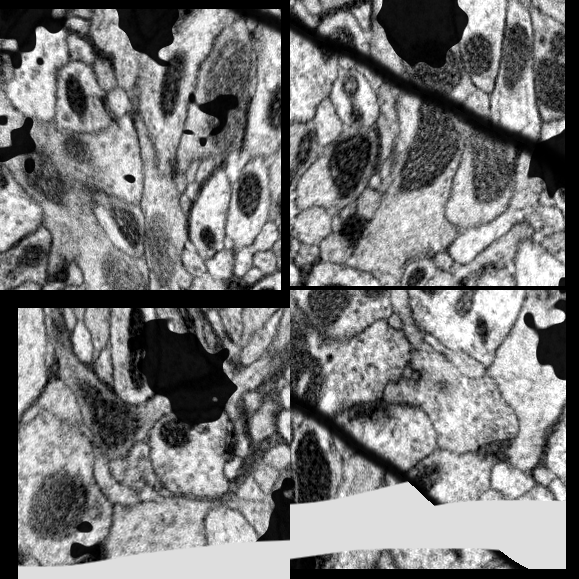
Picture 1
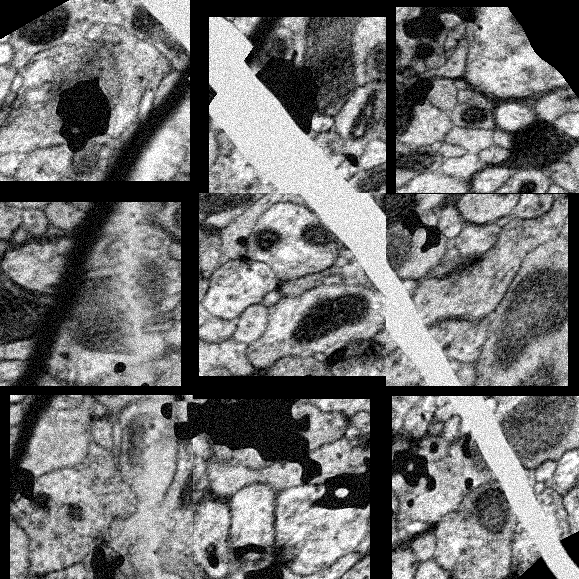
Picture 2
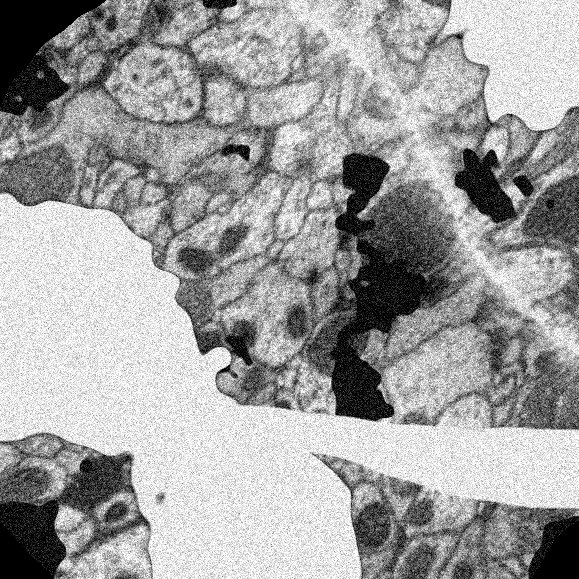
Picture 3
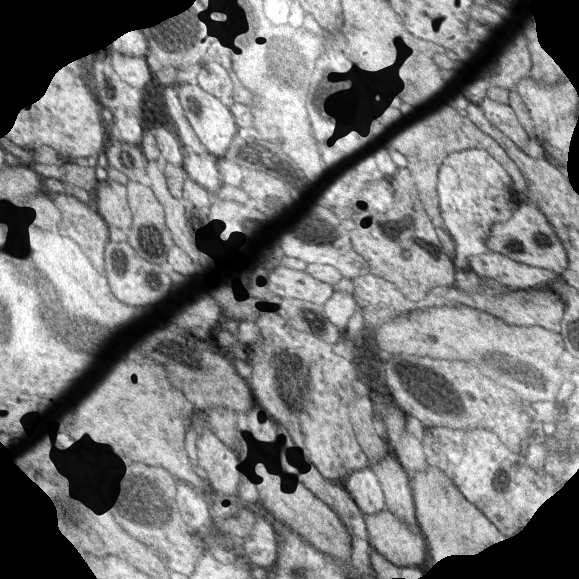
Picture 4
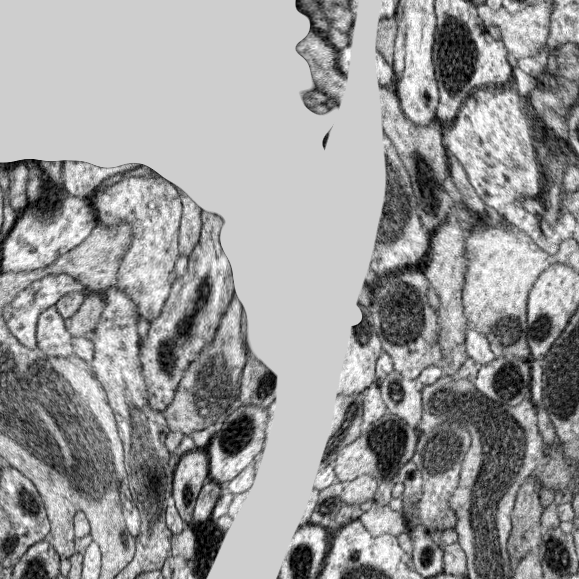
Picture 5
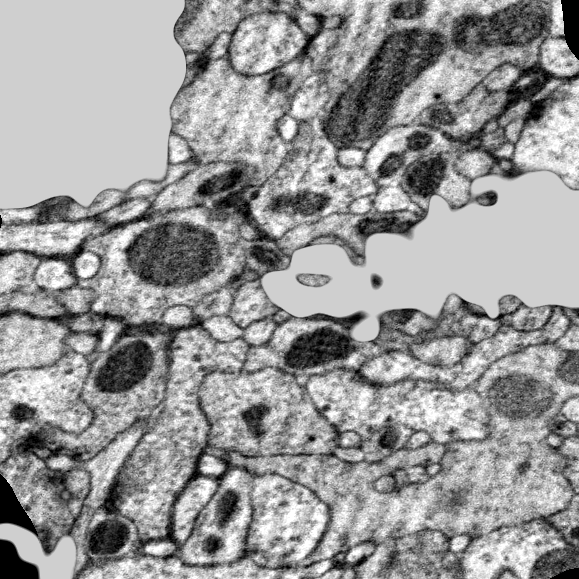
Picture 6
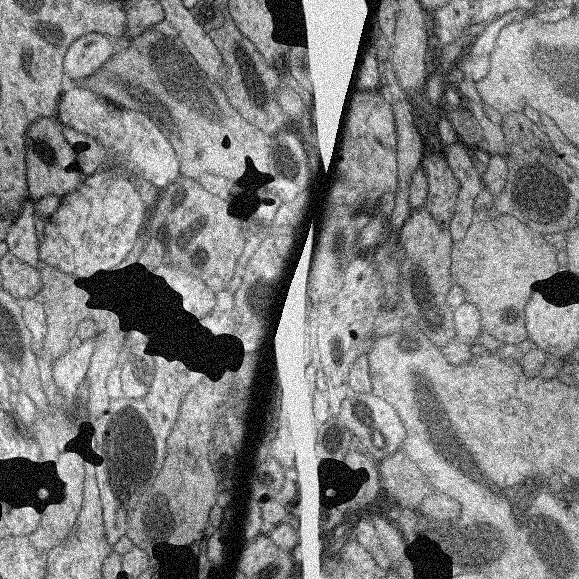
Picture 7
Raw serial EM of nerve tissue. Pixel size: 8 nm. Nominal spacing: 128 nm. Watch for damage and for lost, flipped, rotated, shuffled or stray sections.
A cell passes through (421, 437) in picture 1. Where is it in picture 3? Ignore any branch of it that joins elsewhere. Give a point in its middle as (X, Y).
(260, 50)

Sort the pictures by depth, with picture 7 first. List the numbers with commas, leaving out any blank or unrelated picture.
7, 4, 6, 2, 3, 5, 1

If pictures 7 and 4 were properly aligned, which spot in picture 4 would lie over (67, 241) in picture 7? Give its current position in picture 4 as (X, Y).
(481, 180)

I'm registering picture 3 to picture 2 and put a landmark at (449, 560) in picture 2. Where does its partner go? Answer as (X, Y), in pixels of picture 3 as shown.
(67, 53)

